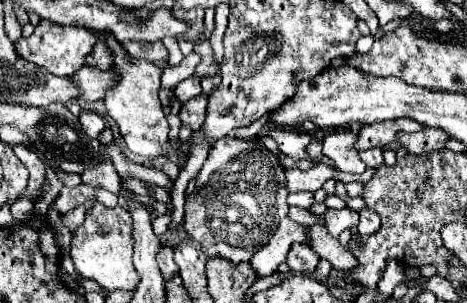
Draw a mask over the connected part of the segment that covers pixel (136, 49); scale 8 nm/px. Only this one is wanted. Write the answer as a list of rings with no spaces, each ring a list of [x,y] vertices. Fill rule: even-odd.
[[[127,42],[125,48],[137,60],[149,60],[149,62],[167,60],[167,50],[161,42]]]

